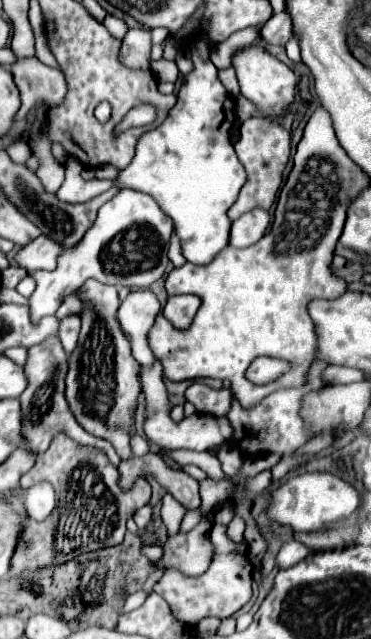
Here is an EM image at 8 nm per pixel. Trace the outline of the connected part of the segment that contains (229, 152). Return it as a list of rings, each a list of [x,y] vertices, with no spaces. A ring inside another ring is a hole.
[[[198,37],[194,43],[190,43],[190,55],[192,55],[194,69],[182,77],[182,87],[178,89],[176,105],[170,109],[166,121],[158,129],[148,131],[146,135],[140,137],[134,161],[124,171],[120,171],[118,179],[84,181],[81,175],[83,165],[78,159],[70,157],[66,161],[66,181],[62,183],[62,189],[56,191],[58,199],[62,199],[66,203],[86,203],[92,197],[108,191],[110,187],[134,189],[134,191],[142,191],[142,193],[152,195],[154,199],[158,199],[158,205],[162,207],[162,211],[174,221],[176,233],[178,233],[180,243],[182,243],[182,255],[186,257],[186,261],[196,263],[196,265],[210,263],[222,249],[228,247],[230,219],[228,219],[226,211],[236,201],[238,191],[246,181],[244,167],[238,161],[234,147],[228,139],[230,127],[234,123],[234,99],[228,95],[228,91],[220,83],[218,69],[210,61],[210,51],[212,51],[210,41],[206,41],[206,37]]]

